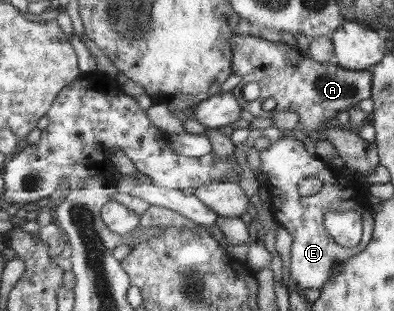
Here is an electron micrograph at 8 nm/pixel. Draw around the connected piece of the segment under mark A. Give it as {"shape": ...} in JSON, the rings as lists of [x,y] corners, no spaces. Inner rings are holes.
{"shape":[[[236,32],[232,34],[231,49],[231,73],[240,78],[239,84],[231,90],[232,96],[240,99],[239,107],[253,117],[271,118],[278,111],[294,111],[304,132],[317,136],[340,111],[350,111],[360,101],[371,98],[369,71],[346,71],[333,62],[316,63],[298,48],[293,49],[282,41],[270,43],[254,35],[240,37]],[[252,82],[260,87],[260,95],[255,101],[243,102],[242,88]],[[266,99],[273,99],[276,104],[270,111],[262,110]]]}

